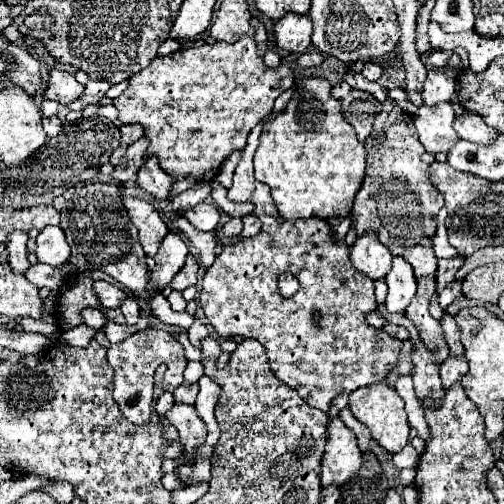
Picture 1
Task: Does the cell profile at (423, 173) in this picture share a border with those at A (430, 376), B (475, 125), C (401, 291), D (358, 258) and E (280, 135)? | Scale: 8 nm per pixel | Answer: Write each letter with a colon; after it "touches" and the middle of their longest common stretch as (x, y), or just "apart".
A: touches (421, 340)
B: apart
C: touches (414, 276)
D: touches (379, 240)
E: touches (363, 177)

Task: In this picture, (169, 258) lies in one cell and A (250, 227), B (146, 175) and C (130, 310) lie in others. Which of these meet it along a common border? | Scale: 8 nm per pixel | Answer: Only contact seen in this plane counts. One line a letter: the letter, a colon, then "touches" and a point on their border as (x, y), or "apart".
A: apart
B: apart
C: apart

